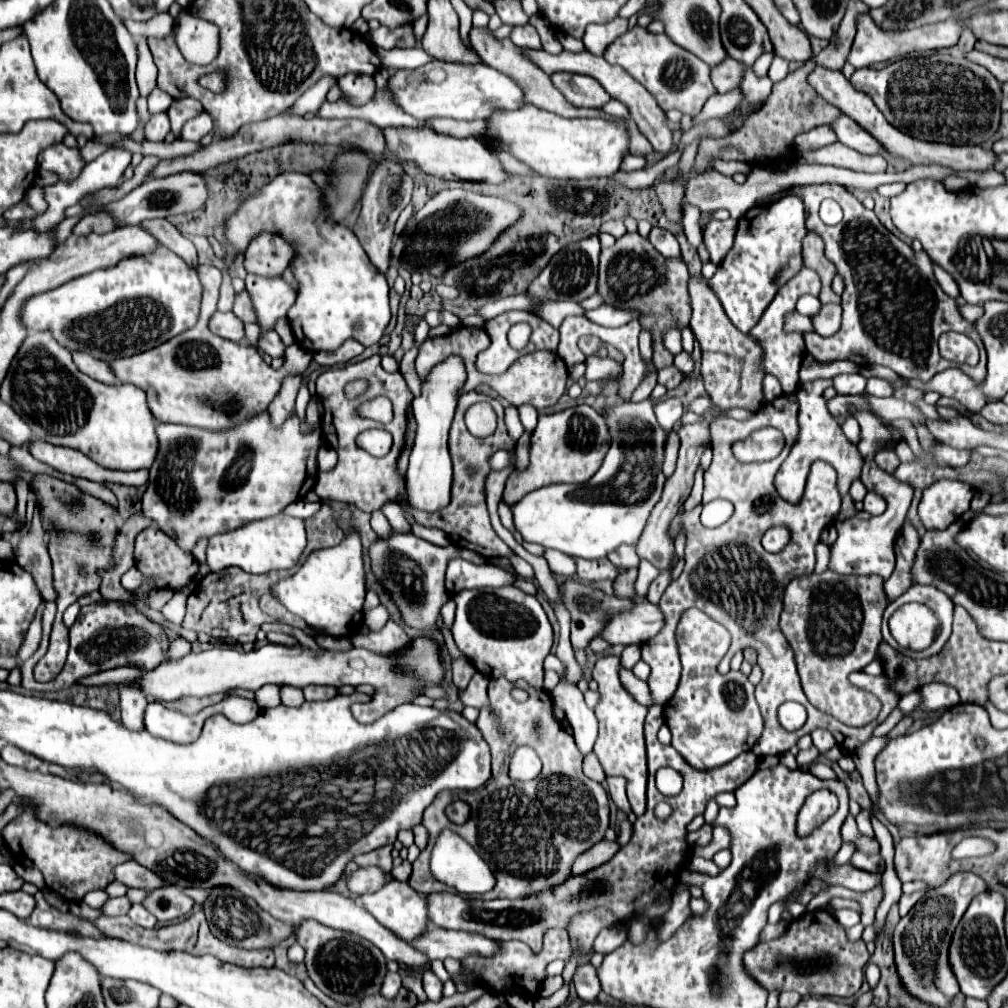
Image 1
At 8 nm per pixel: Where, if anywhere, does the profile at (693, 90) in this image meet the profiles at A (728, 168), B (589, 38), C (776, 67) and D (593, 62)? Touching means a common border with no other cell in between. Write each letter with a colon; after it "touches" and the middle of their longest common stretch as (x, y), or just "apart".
A: apart
B: touches (613, 40)
C: apart
D: touches (637, 81)

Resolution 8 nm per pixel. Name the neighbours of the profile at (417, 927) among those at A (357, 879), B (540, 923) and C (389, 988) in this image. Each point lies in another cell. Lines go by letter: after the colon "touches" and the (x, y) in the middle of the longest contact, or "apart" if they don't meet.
A: touches (375, 891)
B: touches (427, 910)
C: apart

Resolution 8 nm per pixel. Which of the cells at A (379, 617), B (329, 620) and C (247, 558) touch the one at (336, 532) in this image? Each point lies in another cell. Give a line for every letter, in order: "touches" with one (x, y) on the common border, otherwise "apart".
A: apart
B: touches (323, 548)
C: touches (306, 542)

